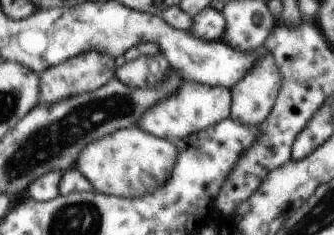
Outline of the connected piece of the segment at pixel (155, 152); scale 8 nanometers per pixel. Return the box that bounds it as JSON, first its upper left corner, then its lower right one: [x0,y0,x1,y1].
[75,126,180,198]

